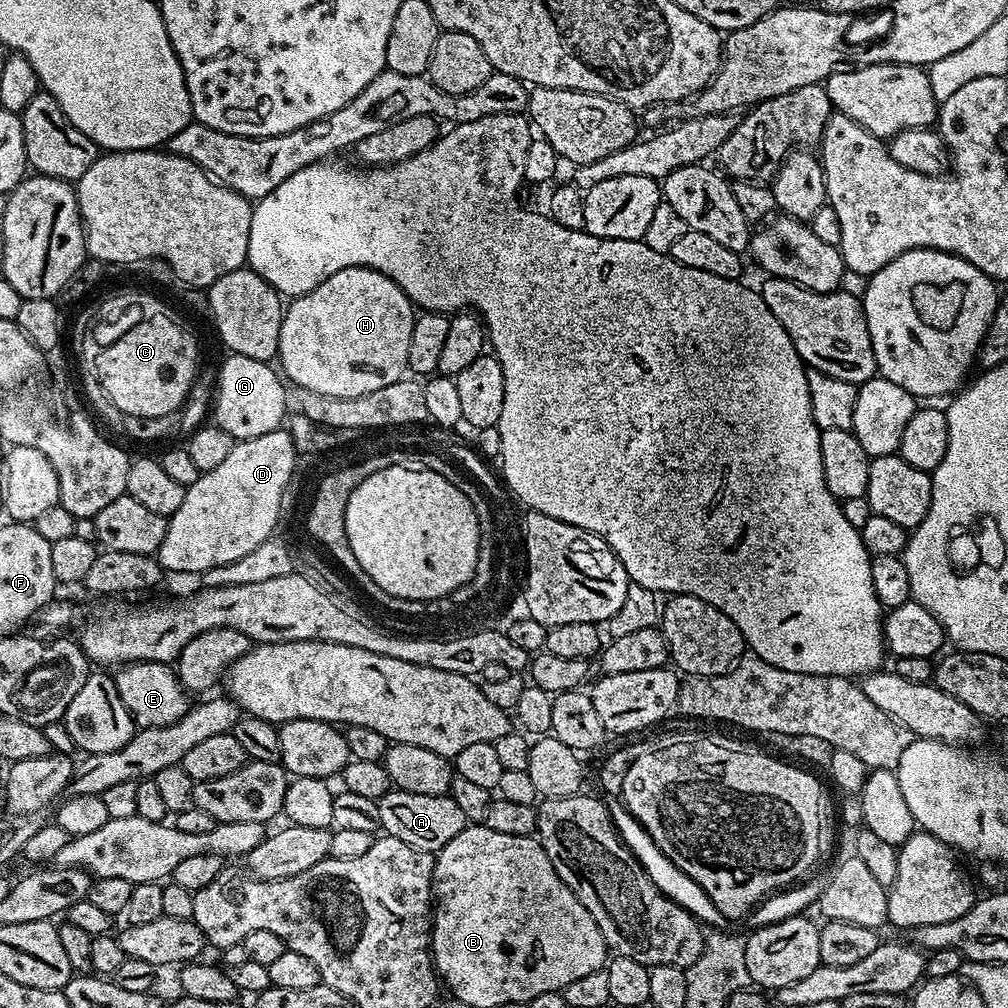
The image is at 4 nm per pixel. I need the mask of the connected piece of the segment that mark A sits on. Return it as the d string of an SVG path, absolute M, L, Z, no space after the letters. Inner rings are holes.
M393 790L387 792L381 800L376 801L376 819L379 827L387 835L406 842L406 846L414 846L423 852L438 853L446 846L446 842L458 838L462 830L469 827L470 821L462 814L458 802L449 794L447 796L431 796L430 794L410 794Z

